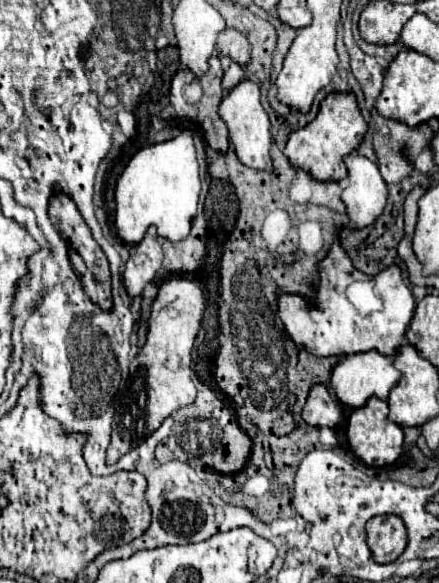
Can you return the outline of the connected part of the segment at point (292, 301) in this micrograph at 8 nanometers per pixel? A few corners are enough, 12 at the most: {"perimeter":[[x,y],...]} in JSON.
{"perimeter":[[334,238],[314,302],[276,294],[278,318],[314,356],[396,356],[416,308],[398,266],[372,276],[384,308],[360,316],[364,280]]}

